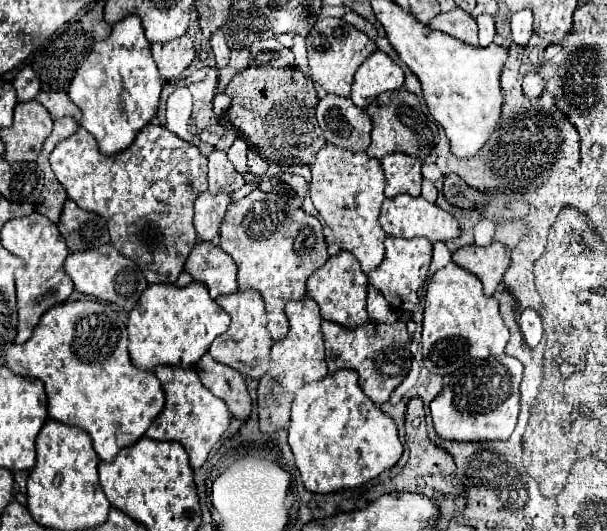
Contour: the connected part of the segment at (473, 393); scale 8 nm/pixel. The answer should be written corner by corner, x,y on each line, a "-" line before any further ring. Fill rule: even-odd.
510,354
472,360
452,374
448,386
432,400
430,410
436,432
446,440
480,442
480,440
506,440
520,414
520,382
522,364

